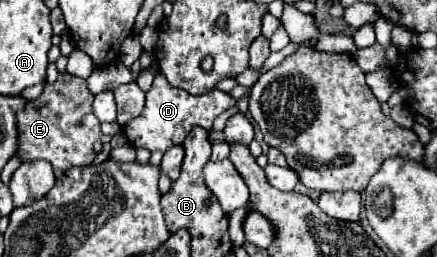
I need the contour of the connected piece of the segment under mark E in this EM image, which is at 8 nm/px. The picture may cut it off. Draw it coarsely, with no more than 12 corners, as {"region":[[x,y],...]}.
{"region":[[58,73],[16,113],[22,163],[68,171],[111,141],[86,79]]}

